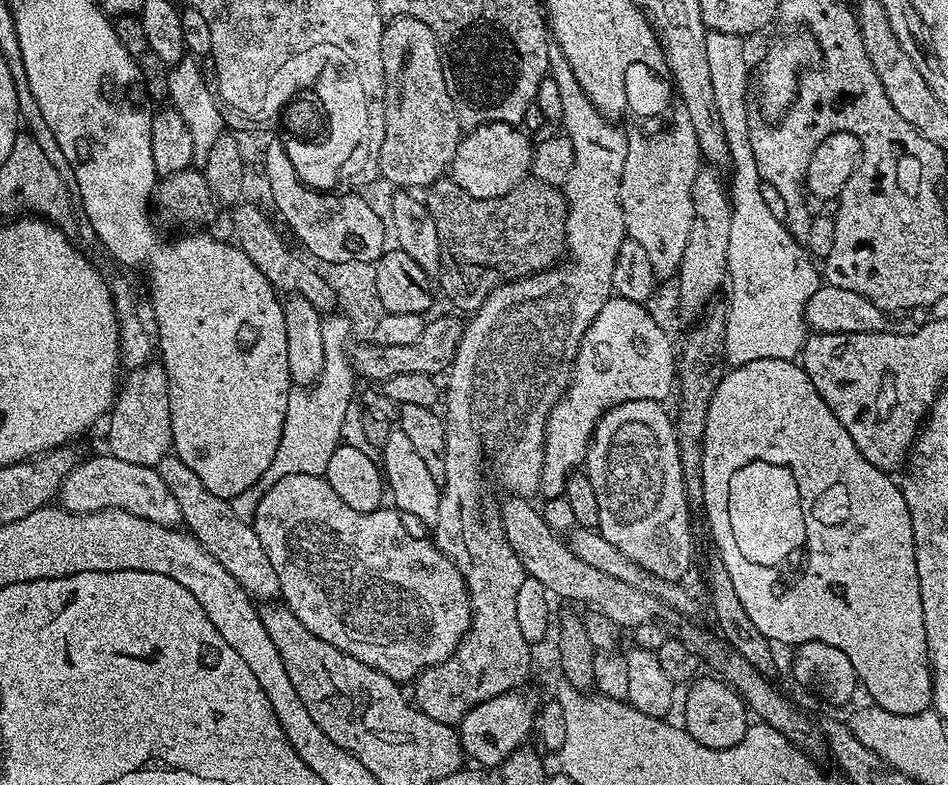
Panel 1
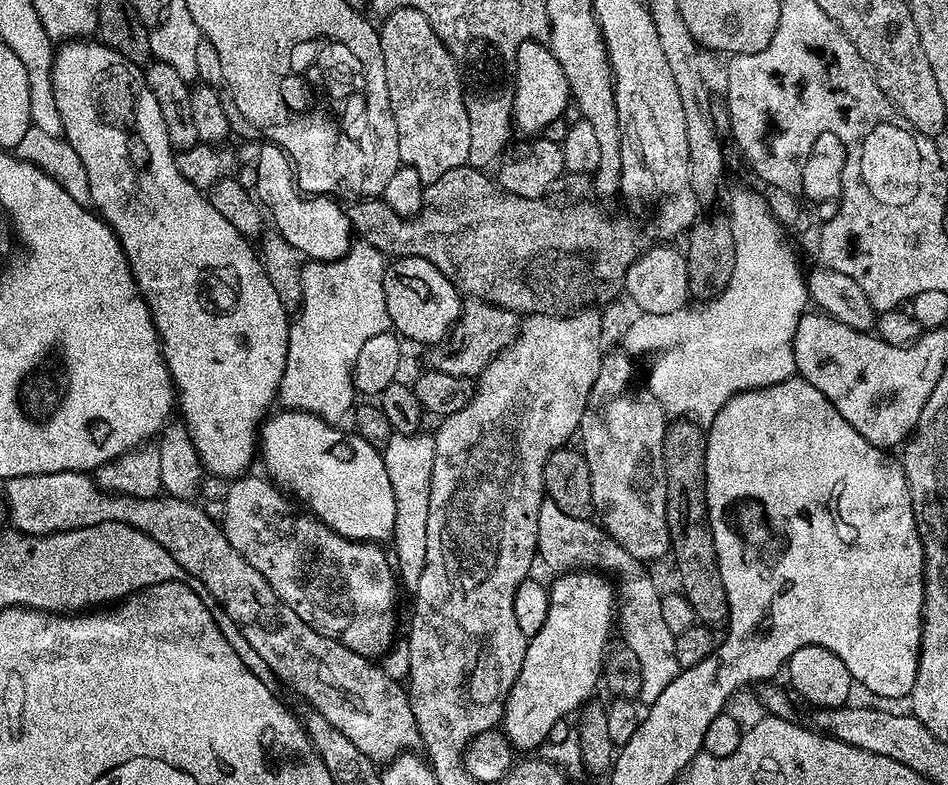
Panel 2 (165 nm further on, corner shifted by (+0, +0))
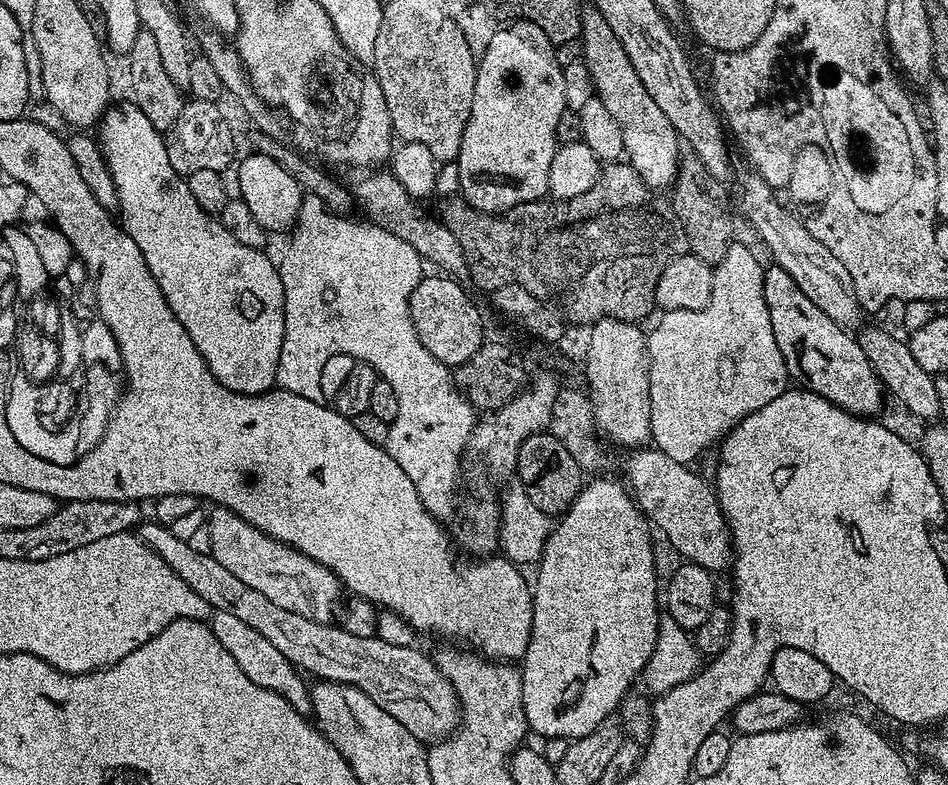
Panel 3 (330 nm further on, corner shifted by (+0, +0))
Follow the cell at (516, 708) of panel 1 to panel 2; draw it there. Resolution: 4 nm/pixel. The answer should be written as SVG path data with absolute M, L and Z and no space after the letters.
M568 570L557 576L548 588L546 622L530 637L522 670L504 704L502 731L516 750L539 749L554 722L568 720L571 712L579 713L593 699L610 648L608 639L614 636L618 596L613 581L596 570Z

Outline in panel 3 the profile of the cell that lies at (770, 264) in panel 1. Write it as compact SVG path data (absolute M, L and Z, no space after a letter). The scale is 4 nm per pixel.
M734 242L722 258L720 264L715 265L712 277L714 278L714 290L712 291L712 301L702 310L678 310L677 312L664 312L661 320L657 322L656 329L647 333L648 341L648 377L650 378L650 410L652 411L652 439L651 443L662 454L667 454L674 458L674 462L682 462L691 465L692 459L706 451L710 444L715 445L717 441L728 435L732 428L738 422L742 422L744 416L754 414L754 410L762 410L766 402L774 402L778 394L782 394L790 384L790 377L784 359L782 350L778 350L778 342L774 342L774 329L770 326L770 310L766 306L764 297L764 270L765 265L760 264L760 260L740 242Z

